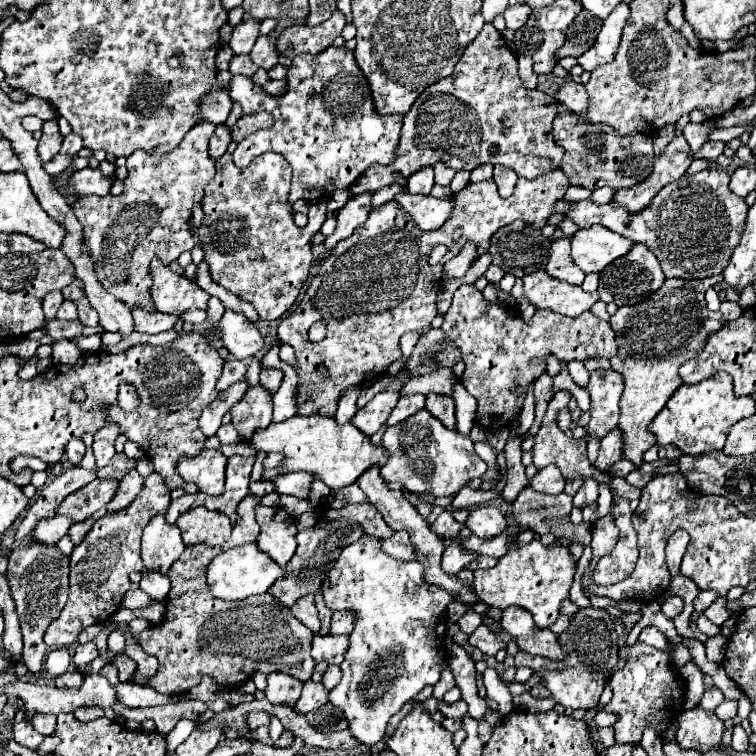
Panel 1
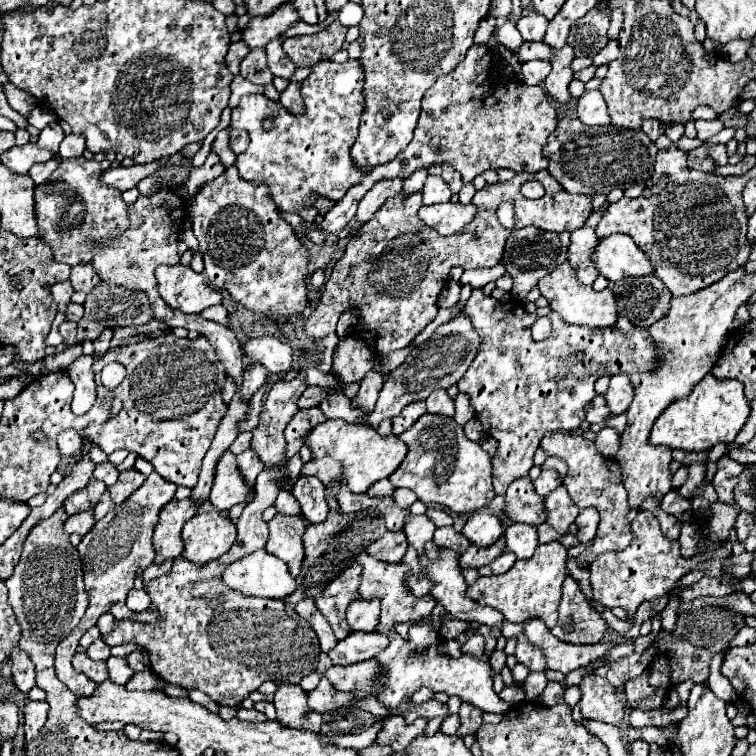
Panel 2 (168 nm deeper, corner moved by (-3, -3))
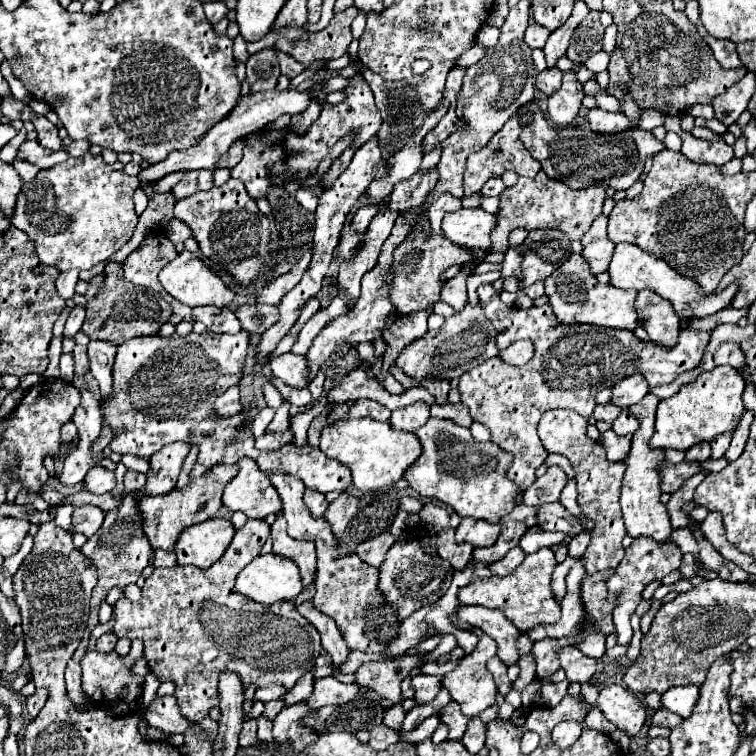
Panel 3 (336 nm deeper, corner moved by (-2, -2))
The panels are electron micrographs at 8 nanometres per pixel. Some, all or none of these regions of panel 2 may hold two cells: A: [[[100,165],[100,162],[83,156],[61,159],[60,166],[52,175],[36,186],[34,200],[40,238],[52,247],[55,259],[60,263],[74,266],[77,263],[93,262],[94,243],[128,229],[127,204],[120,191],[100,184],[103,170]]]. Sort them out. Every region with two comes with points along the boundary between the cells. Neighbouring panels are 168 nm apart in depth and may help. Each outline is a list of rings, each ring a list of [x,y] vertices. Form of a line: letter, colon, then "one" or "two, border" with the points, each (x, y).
A: one

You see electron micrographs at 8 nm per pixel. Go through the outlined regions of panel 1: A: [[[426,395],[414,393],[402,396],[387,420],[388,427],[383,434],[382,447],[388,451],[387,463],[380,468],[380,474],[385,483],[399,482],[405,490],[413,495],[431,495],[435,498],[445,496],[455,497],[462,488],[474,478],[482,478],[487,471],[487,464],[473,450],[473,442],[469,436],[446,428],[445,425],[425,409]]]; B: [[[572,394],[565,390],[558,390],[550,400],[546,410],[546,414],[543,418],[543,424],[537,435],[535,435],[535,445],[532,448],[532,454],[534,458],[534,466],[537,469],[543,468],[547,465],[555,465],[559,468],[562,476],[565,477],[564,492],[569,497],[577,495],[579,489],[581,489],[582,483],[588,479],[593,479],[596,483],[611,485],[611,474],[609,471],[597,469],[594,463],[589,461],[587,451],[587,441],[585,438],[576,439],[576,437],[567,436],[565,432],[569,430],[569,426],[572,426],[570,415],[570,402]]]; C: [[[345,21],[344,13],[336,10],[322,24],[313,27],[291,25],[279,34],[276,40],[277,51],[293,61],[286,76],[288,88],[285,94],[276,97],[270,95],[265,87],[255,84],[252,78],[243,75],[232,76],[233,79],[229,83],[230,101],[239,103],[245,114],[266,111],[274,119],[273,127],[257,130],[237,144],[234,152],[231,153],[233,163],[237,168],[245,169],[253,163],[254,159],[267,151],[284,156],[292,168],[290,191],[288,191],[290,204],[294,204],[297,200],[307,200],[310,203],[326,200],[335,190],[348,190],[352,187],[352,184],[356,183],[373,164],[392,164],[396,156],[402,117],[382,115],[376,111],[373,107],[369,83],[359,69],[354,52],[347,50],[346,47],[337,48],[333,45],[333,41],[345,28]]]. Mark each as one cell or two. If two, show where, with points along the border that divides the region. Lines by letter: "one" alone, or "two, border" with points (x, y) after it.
A: two, border (424, 409), (419, 409), (404, 420), (388, 426)
B: two, border (569, 406), (561, 408), (555, 414), (555, 423), (564, 432)
C: two, border (332, 45), (318, 53), (301, 53), (292, 60)

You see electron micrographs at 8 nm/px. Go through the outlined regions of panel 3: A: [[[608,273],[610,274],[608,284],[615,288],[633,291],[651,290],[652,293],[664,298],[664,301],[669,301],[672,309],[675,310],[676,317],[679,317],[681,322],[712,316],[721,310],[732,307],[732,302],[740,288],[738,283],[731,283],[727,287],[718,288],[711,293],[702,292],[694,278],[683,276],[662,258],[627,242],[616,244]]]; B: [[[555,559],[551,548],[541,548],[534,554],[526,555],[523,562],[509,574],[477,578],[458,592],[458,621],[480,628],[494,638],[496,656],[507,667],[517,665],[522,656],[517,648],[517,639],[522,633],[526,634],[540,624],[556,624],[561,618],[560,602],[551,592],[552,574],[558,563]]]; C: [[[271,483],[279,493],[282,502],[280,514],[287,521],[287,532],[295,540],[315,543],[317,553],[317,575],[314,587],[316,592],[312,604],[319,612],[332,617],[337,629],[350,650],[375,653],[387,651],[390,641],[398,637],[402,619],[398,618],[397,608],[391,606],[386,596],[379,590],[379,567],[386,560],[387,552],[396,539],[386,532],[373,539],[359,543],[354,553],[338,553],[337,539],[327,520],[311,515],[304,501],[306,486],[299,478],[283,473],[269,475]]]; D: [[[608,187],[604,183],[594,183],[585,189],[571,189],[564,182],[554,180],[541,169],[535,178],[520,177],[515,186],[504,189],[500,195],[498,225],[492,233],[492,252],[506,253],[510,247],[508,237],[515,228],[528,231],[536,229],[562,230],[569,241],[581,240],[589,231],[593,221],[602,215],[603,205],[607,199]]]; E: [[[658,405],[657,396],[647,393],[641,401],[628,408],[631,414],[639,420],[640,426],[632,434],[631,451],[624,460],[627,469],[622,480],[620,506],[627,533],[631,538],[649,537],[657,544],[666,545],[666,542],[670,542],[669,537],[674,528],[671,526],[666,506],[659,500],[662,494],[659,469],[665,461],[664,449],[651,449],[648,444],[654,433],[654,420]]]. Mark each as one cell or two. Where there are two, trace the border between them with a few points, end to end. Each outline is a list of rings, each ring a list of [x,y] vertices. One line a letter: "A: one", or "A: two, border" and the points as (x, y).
A: one
B: two, border (460, 606), (482, 605), (490, 609), (496, 608), (521, 633)
C: two, border (353, 553), (366, 561), (378, 569)
D: one
E: one

